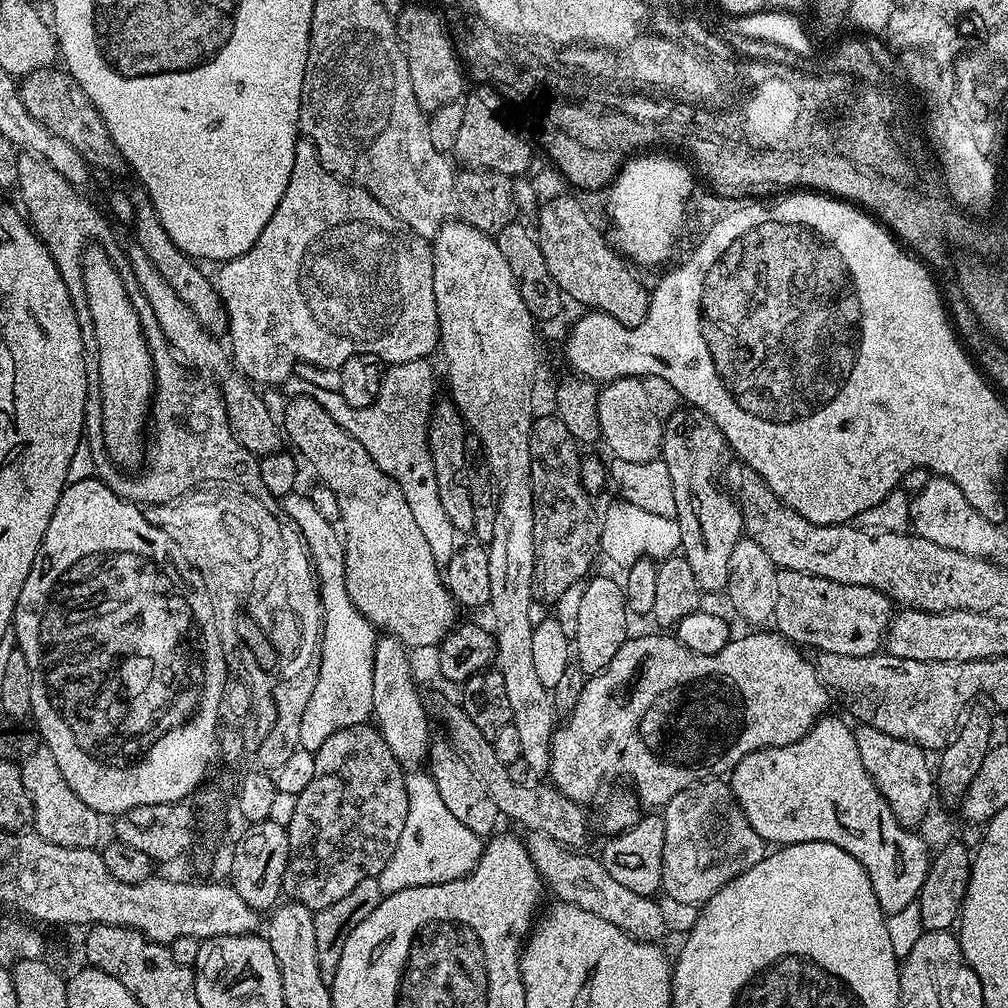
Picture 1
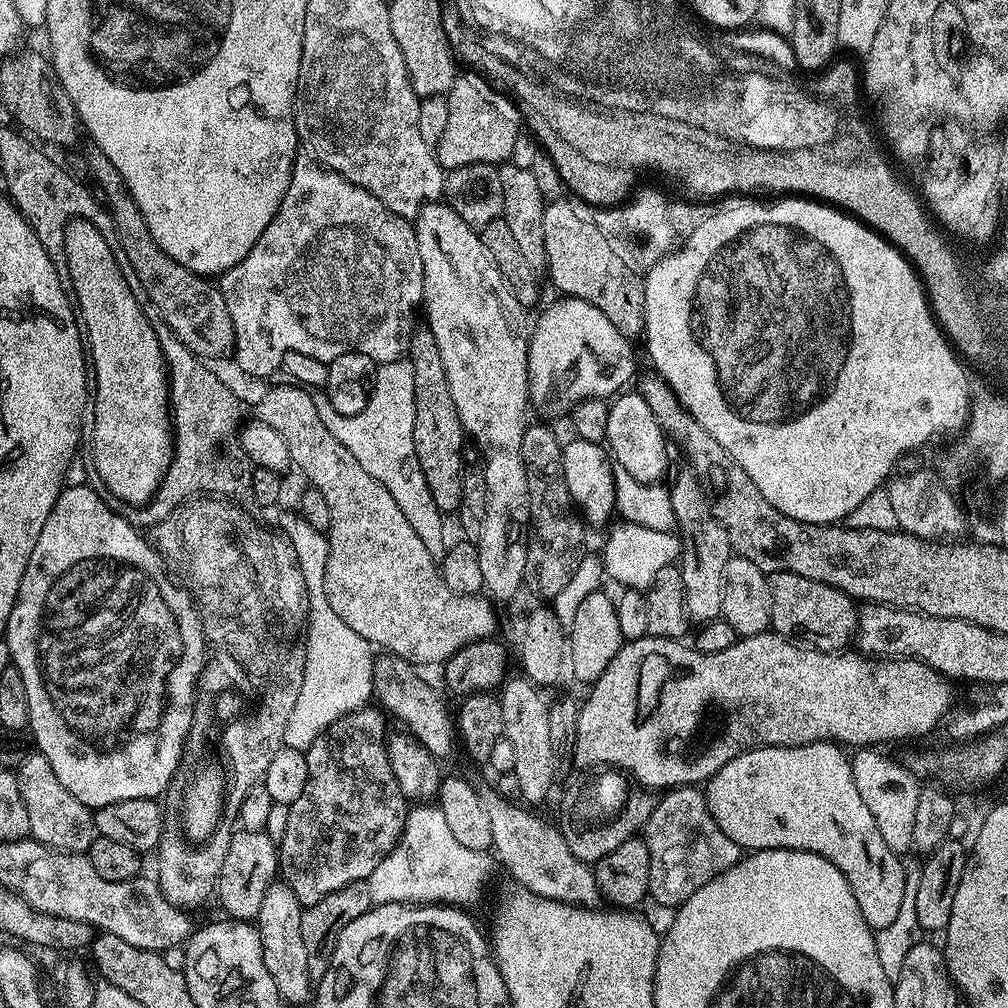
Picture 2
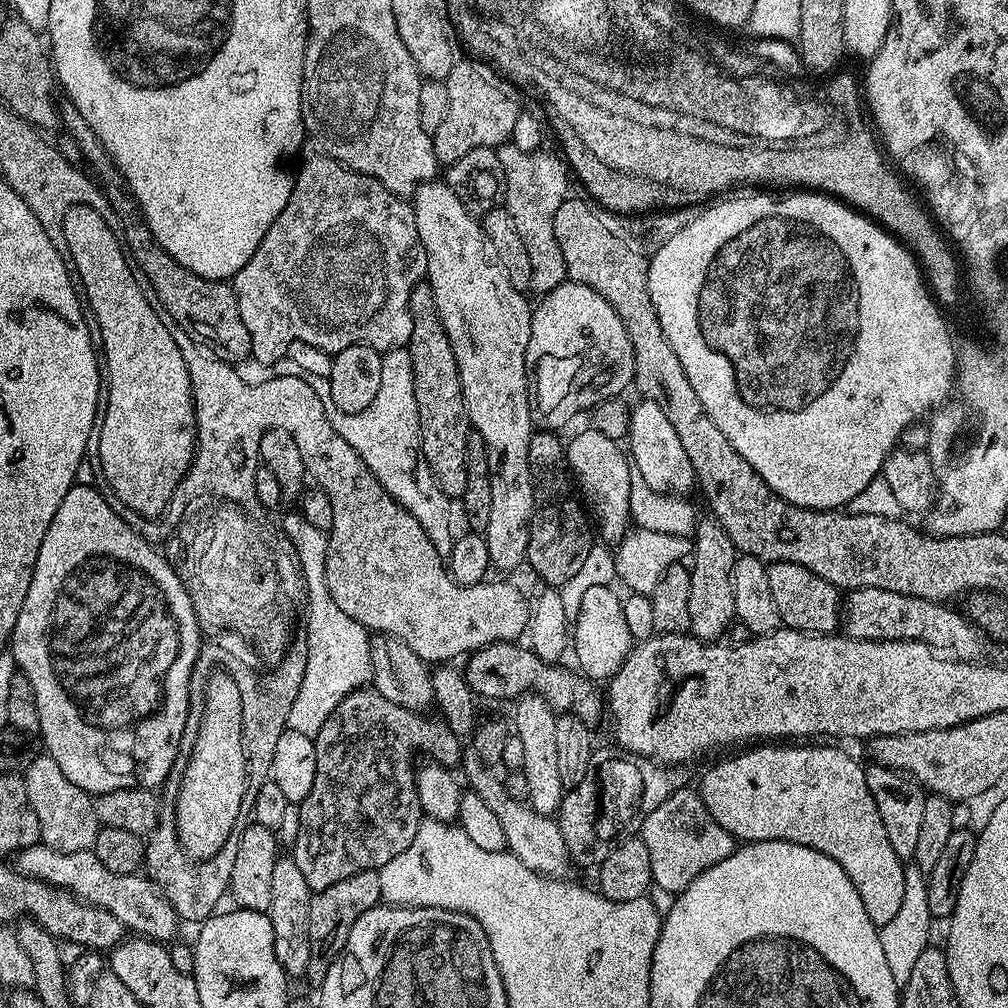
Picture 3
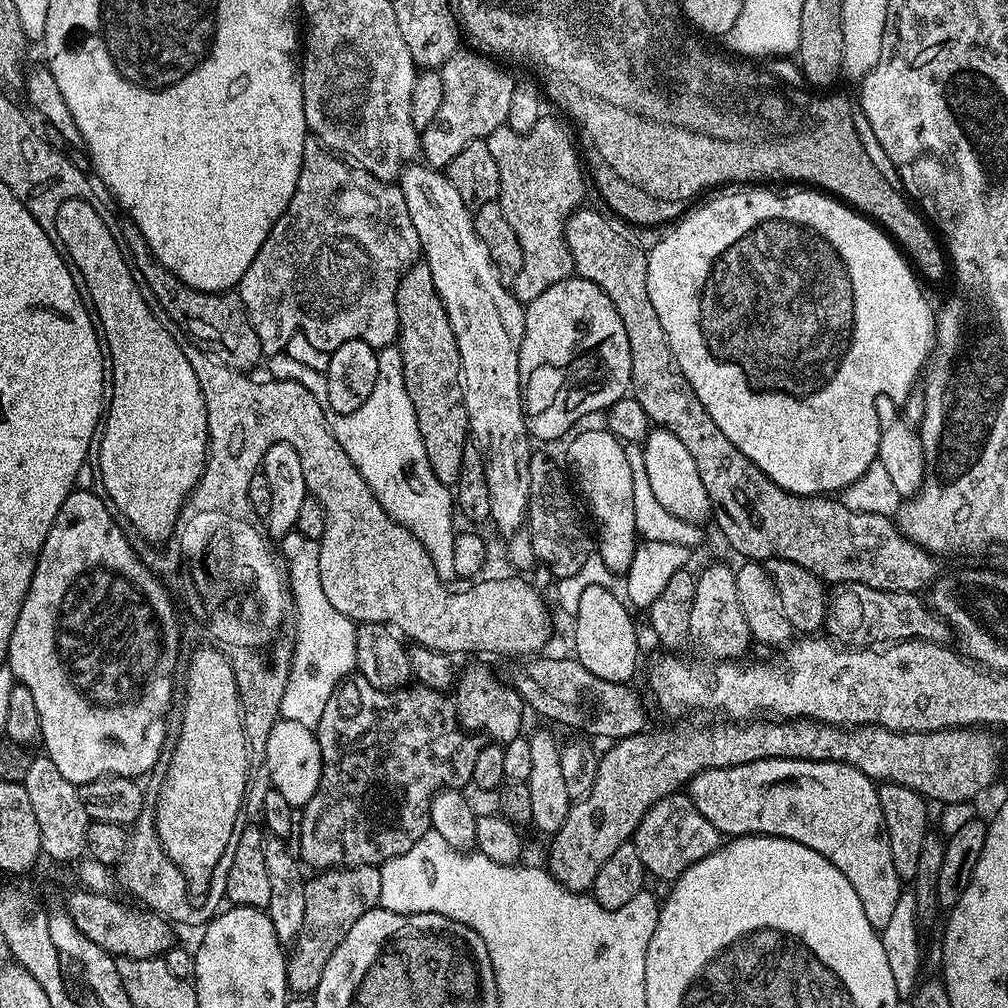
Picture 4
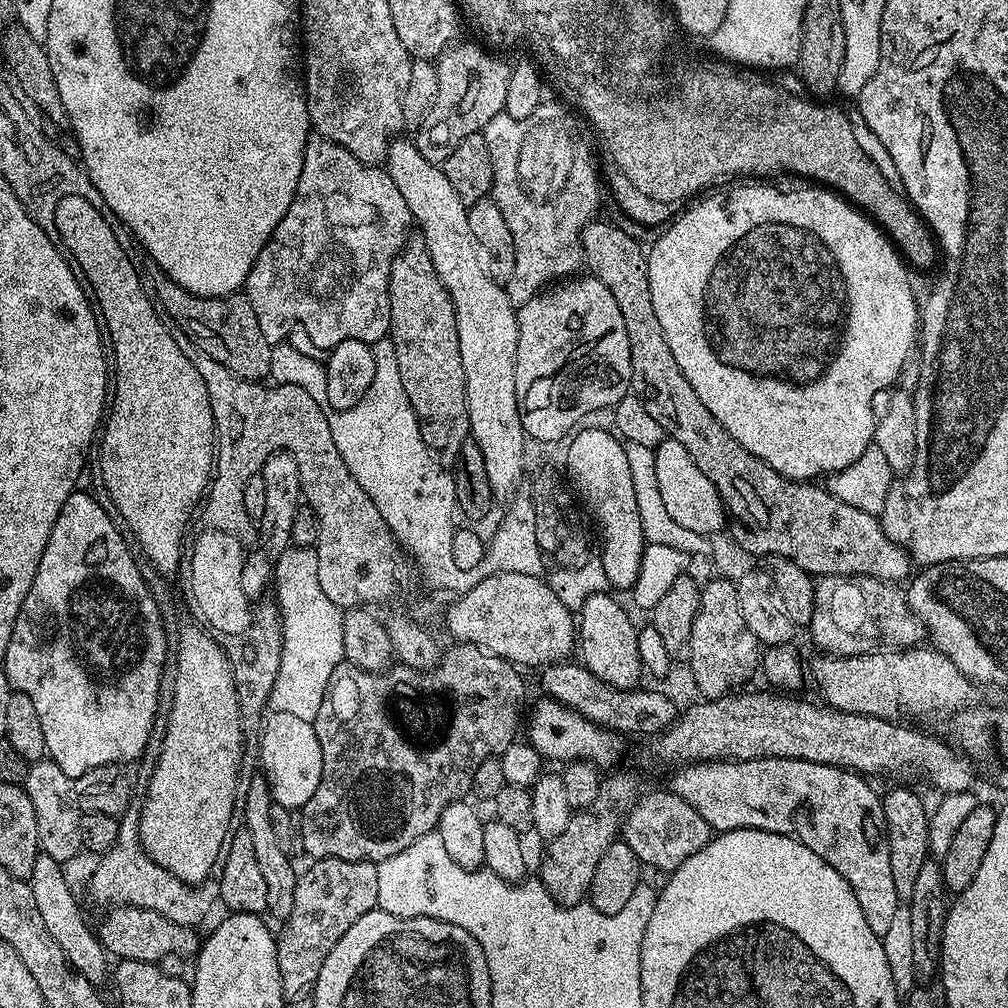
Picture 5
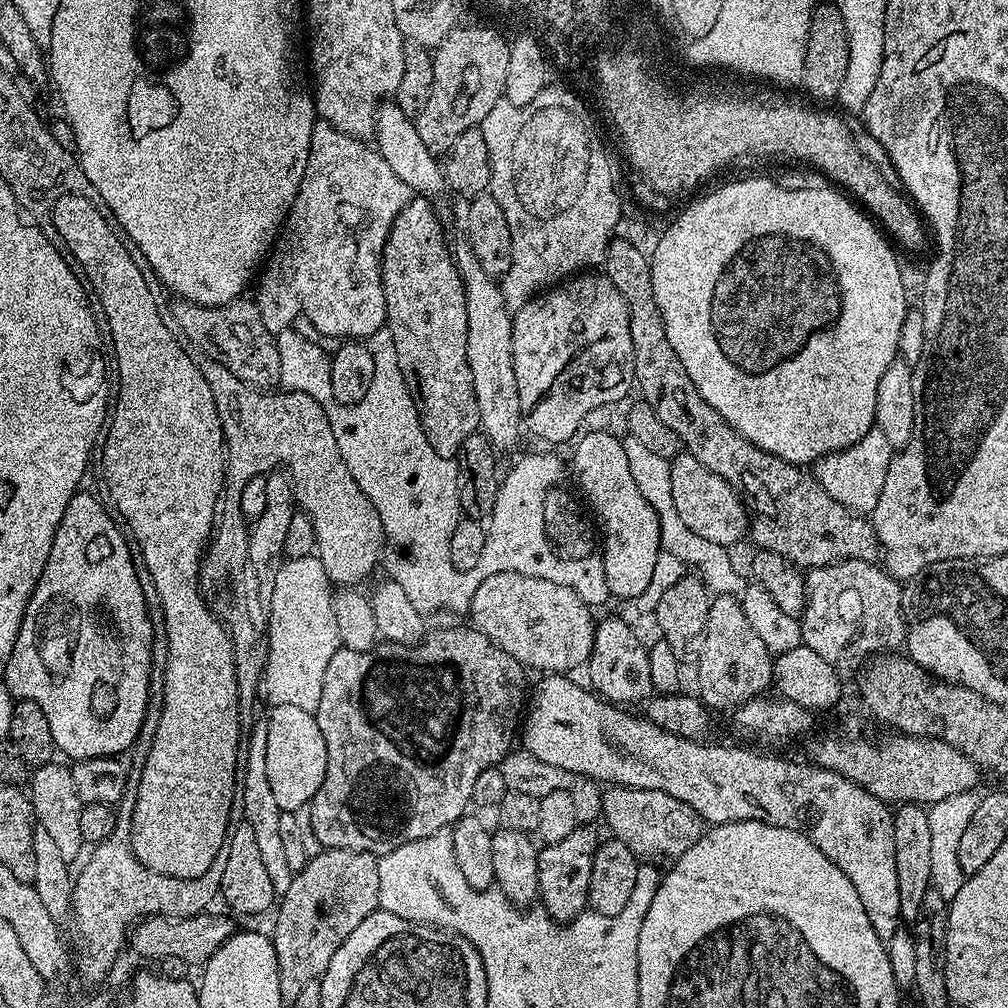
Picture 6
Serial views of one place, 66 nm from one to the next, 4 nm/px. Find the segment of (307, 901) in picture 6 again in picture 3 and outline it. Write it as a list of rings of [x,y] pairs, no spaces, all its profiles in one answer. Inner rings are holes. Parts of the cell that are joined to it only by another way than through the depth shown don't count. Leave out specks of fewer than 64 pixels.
[[[376,870],[359,872],[353,876],[341,876],[336,879],[334,886],[326,886],[326,890],[315,893],[310,902],[310,918],[308,919],[308,942],[310,962],[306,980],[312,986],[318,986],[326,978],[328,968],[336,959],[344,939],[350,934],[354,922],[366,914],[366,910],[377,907],[380,899],[380,873]]]

